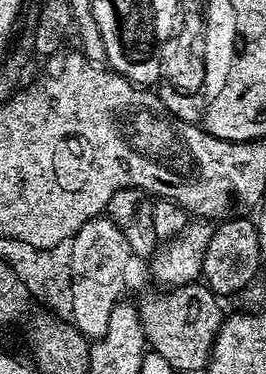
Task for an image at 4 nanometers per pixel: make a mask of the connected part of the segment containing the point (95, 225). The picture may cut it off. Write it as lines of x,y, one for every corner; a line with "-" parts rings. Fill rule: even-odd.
108,217
90,219
74,236
78,243
71,273
72,323
88,340
97,341
108,329
108,317
112,317
112,309
125,296
122,294
129,287
141,288
148,279
148,263
143,256
132,253
128,237

